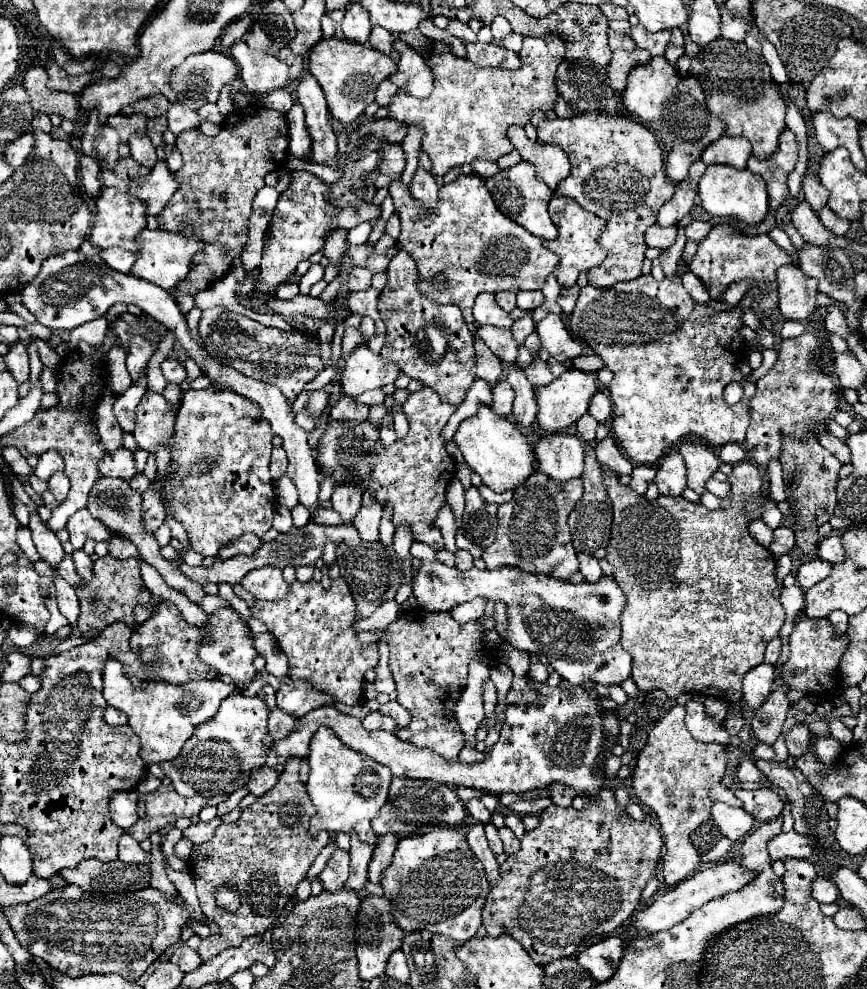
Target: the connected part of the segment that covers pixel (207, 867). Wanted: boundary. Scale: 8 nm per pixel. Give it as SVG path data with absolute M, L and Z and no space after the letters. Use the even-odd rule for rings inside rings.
M301 761L287 763L275 789L257 797L257 801L241 813L237 823L221 823L207 845L193 847L187 865L197 885L201 909L209 921L221 927L221 935L209 935L201 941L197 953L203 961L219 955L227 947L239 947L241 941L251 935L263 935L291 901L315 857L329 843L329 835L311 837L309 833L309 819L315 807L299 779L299 763ZM223 883L239 889L241 907L235 913L223 913L215 905L215 887Z

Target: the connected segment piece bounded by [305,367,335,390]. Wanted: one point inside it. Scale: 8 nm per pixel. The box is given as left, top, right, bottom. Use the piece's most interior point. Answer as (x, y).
(324, 377)

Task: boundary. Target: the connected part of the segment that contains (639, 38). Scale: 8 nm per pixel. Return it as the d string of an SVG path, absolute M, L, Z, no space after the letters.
M643 25L631 27L629 37L635 41L637 47L647 49L651 55L663 55L663 53L665 53L665 47L667 47L667 43L669 43L669 31L649 33Z

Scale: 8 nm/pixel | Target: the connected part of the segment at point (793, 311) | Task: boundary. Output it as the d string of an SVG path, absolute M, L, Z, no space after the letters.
M785 265L777 269L779 311L785 319L805 321L817 307L817 281L807 277L799 267Z

